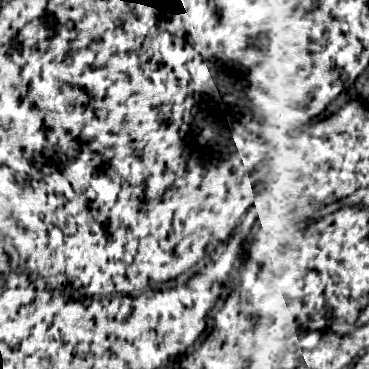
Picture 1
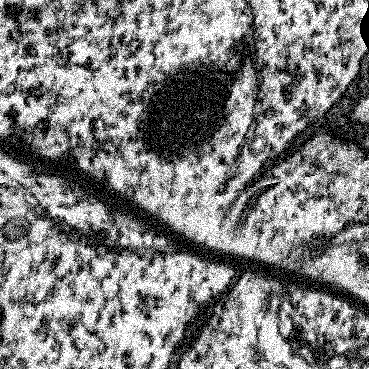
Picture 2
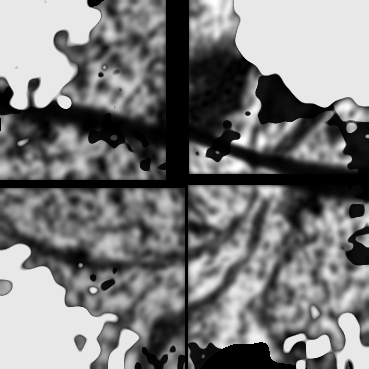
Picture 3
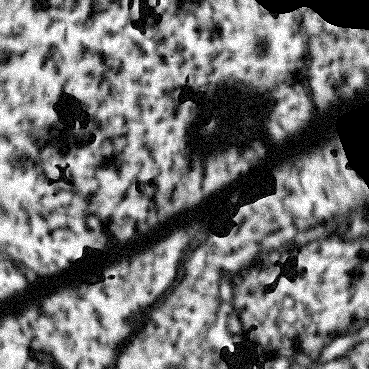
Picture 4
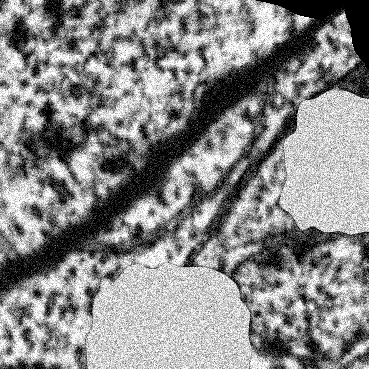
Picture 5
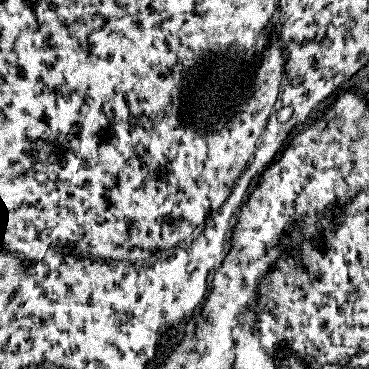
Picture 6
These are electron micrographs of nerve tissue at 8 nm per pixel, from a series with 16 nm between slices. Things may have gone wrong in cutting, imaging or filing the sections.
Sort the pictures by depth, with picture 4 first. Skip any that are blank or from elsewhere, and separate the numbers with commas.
4, 1, 5, 2, 6, 3

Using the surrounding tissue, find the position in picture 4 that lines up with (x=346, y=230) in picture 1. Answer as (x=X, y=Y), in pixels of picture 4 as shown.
(x=331, y=261)

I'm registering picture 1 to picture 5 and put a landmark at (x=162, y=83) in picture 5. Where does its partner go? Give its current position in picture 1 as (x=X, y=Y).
(x=154, y=95)

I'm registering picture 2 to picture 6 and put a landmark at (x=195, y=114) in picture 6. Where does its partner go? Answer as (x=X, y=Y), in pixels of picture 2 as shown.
(x=162, y=138)

